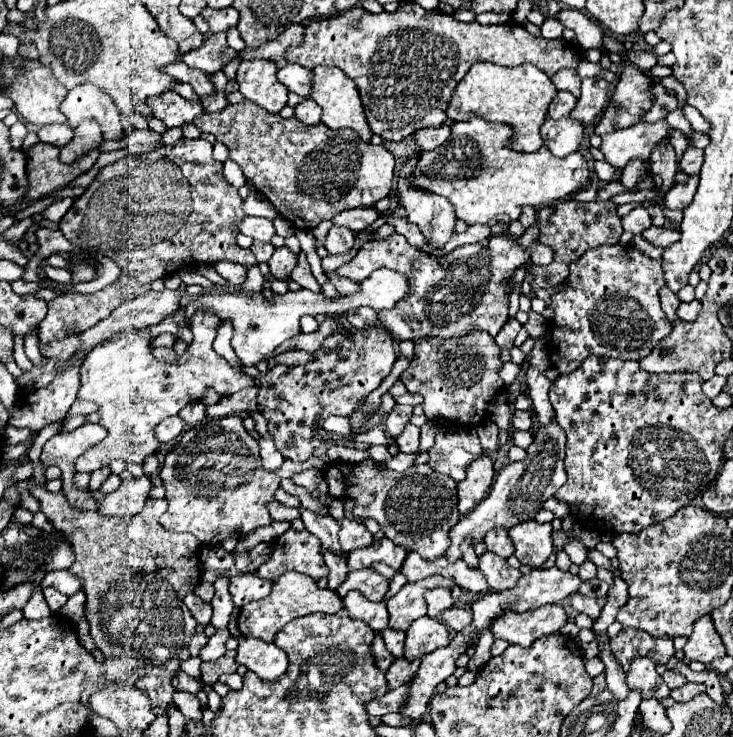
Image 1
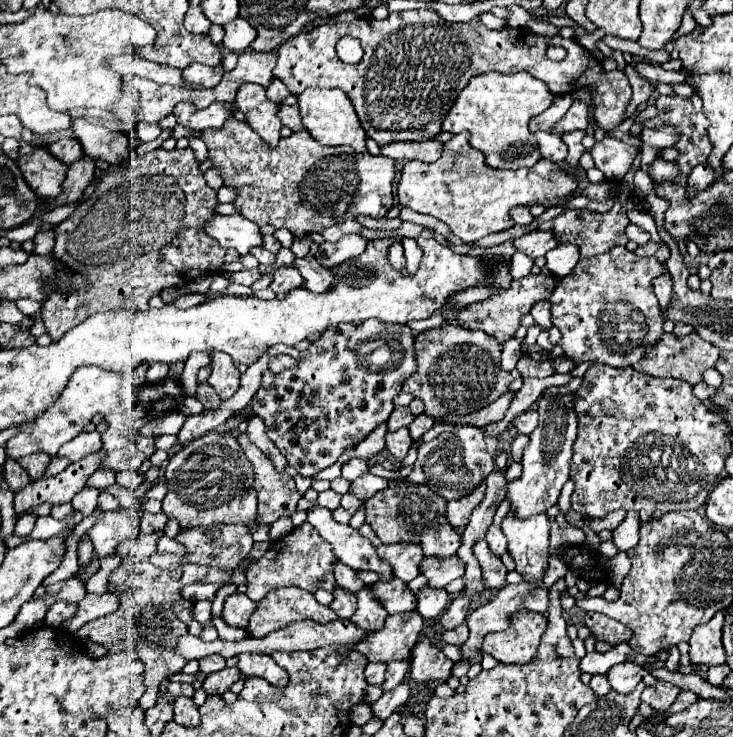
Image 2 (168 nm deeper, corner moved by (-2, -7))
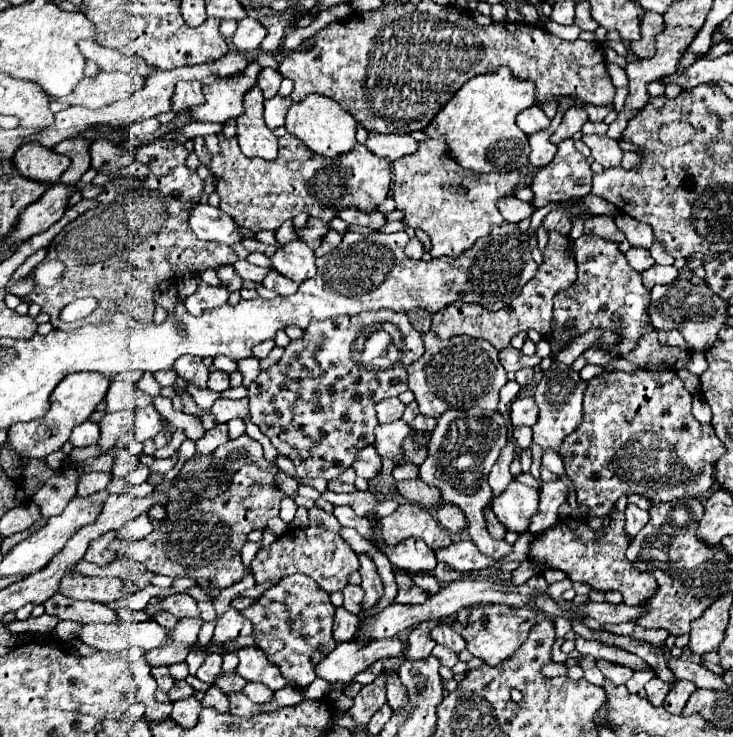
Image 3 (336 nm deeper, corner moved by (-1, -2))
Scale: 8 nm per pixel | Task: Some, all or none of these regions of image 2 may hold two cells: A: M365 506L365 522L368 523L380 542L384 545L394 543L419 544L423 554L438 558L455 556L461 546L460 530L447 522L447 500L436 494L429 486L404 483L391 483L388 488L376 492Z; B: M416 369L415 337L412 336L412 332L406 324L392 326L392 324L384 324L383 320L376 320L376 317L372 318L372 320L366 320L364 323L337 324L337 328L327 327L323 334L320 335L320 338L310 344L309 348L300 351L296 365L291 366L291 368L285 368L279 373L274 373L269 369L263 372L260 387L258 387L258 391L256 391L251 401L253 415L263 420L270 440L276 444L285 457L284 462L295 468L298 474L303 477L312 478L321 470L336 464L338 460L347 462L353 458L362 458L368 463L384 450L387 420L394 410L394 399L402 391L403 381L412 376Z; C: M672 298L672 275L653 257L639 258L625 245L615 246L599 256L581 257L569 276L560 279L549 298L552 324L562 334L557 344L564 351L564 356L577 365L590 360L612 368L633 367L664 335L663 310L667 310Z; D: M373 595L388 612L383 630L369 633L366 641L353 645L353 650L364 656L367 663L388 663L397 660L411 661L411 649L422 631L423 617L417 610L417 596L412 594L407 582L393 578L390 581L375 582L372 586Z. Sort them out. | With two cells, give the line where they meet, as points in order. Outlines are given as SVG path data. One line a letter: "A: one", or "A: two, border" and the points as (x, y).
A: one
B: two, border (386, 423), (380, 423), (362, 441), (349, 447), (341, 455), (342, 459)
C: two, border (666, 272), (661, 273), (651, 282), (653, 294), (662, 310)
D: two, border (416, 610), (413, 609), (388, 615)

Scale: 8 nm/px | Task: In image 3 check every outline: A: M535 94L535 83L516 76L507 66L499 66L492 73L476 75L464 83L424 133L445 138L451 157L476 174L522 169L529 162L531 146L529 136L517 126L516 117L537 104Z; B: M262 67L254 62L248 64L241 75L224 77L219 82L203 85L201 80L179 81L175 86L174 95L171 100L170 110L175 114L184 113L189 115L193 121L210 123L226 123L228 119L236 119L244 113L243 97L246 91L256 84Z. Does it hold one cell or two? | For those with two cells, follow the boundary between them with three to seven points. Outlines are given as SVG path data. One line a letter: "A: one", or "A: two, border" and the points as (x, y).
A: one
B: two, border (204, 85), (201, 89), (204, 97), (202, 103), (189, 106), (184, 112)

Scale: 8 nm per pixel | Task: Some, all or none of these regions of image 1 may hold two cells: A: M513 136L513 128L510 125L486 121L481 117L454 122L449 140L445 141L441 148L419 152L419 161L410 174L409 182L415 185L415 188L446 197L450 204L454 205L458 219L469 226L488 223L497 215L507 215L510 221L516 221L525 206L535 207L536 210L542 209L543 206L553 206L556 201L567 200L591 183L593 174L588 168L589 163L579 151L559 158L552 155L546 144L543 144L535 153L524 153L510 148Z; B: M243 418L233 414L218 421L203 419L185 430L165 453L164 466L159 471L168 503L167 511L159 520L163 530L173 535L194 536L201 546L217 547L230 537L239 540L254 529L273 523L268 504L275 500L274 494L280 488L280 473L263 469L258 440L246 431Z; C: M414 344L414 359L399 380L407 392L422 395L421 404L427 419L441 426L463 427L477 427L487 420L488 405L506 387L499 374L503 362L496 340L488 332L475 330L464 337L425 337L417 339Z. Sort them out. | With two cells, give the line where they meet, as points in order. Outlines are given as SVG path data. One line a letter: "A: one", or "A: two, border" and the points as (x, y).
A: one
B: one
C: one

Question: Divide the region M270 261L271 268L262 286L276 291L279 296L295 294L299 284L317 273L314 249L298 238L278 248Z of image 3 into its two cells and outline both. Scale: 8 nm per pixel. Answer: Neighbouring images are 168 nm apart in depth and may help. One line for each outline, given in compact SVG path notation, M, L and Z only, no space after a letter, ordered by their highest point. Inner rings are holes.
M297 238L278 248L271 257L271 268L301 284L317 273L314 249Z
M270 268L269 273L267 273L265 279L262 281L262 286L269 290L276 291L279 296L289 296L298 291L299 283L285 277L285 275L282 275L279 271Z

